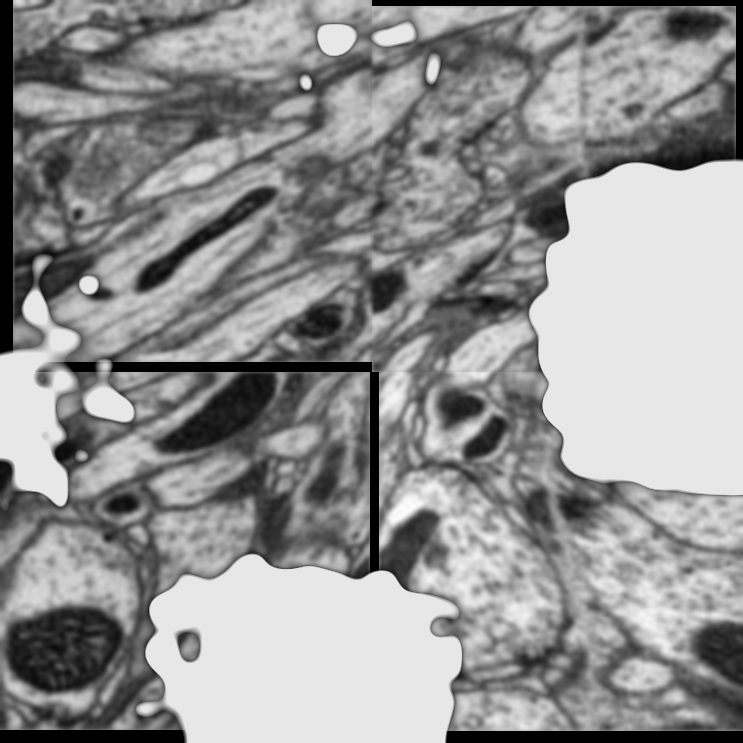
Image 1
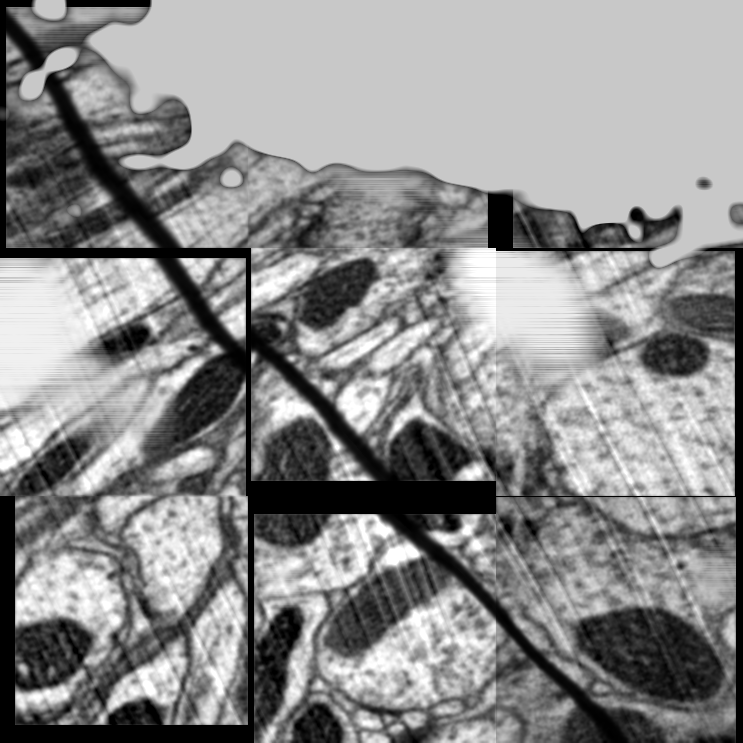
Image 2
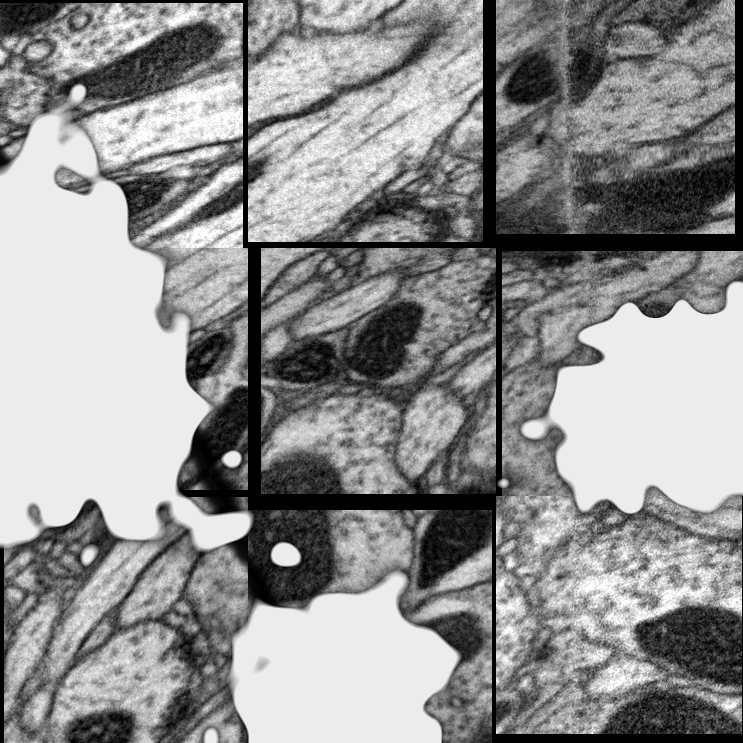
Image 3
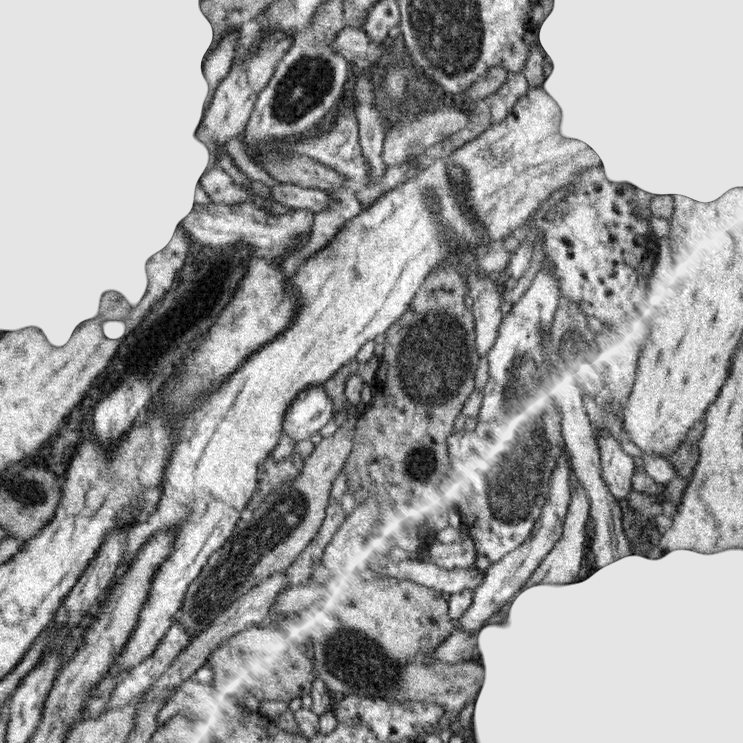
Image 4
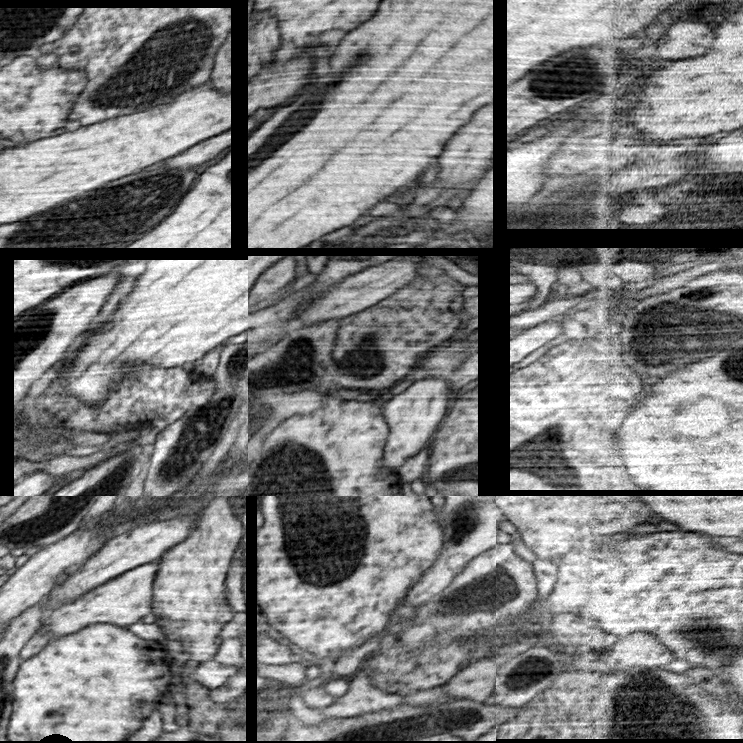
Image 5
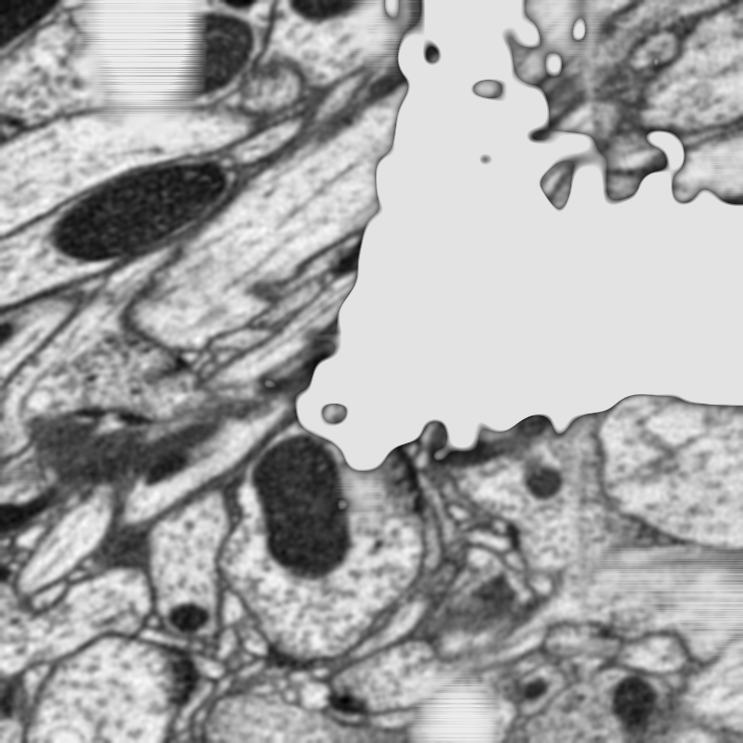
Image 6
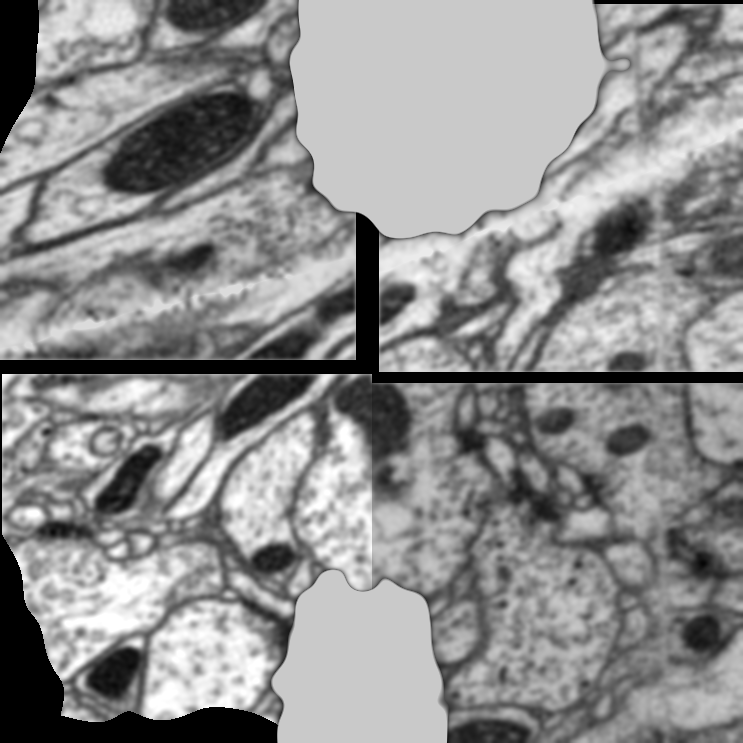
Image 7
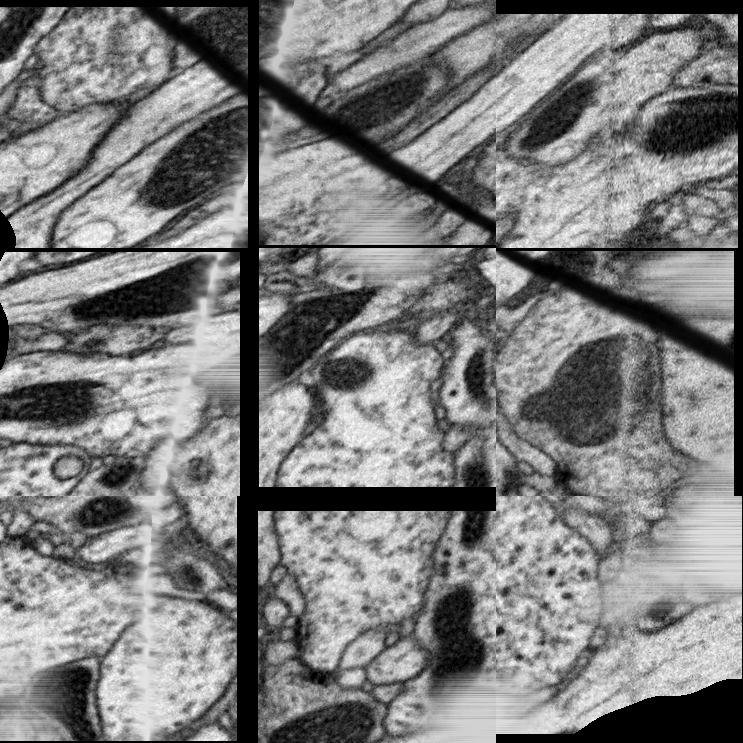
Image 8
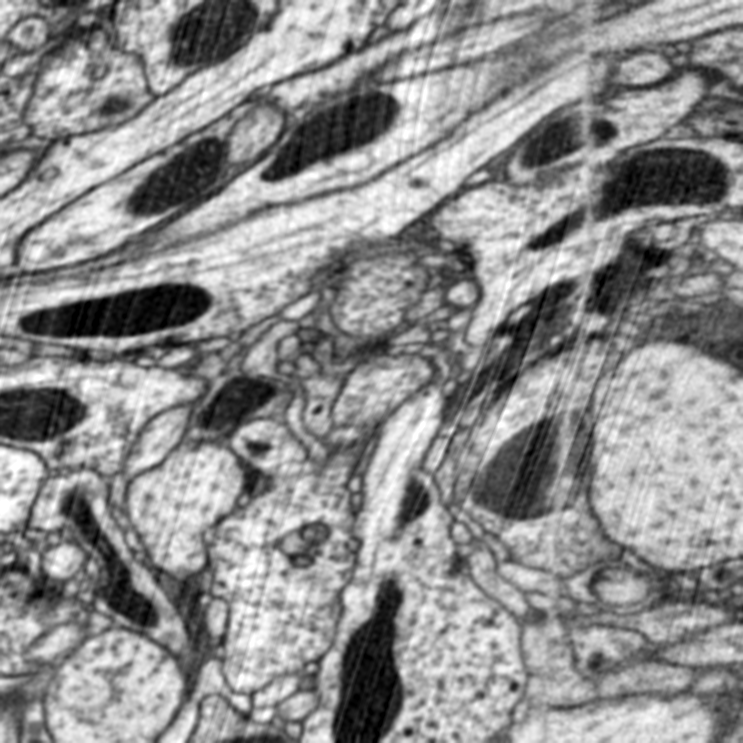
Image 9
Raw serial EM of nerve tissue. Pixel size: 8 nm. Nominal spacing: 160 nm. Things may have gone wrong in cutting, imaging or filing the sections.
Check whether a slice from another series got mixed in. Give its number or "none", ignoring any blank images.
4

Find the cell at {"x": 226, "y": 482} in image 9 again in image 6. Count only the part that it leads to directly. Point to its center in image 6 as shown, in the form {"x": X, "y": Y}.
{"x": 181, "y": 550}

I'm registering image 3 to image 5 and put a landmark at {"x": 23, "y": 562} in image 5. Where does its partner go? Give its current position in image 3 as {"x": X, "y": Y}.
{"x": 56, "y": 564}

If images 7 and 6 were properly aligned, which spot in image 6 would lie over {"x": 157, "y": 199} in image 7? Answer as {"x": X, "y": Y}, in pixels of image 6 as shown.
{"x": 130, "y": 262}

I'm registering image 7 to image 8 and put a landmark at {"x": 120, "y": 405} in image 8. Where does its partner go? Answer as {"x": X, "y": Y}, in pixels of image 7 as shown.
{"x": 162, "y": 386}

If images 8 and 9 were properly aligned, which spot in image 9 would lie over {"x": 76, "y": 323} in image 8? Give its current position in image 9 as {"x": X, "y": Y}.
{"x": 31, "y": 331}

